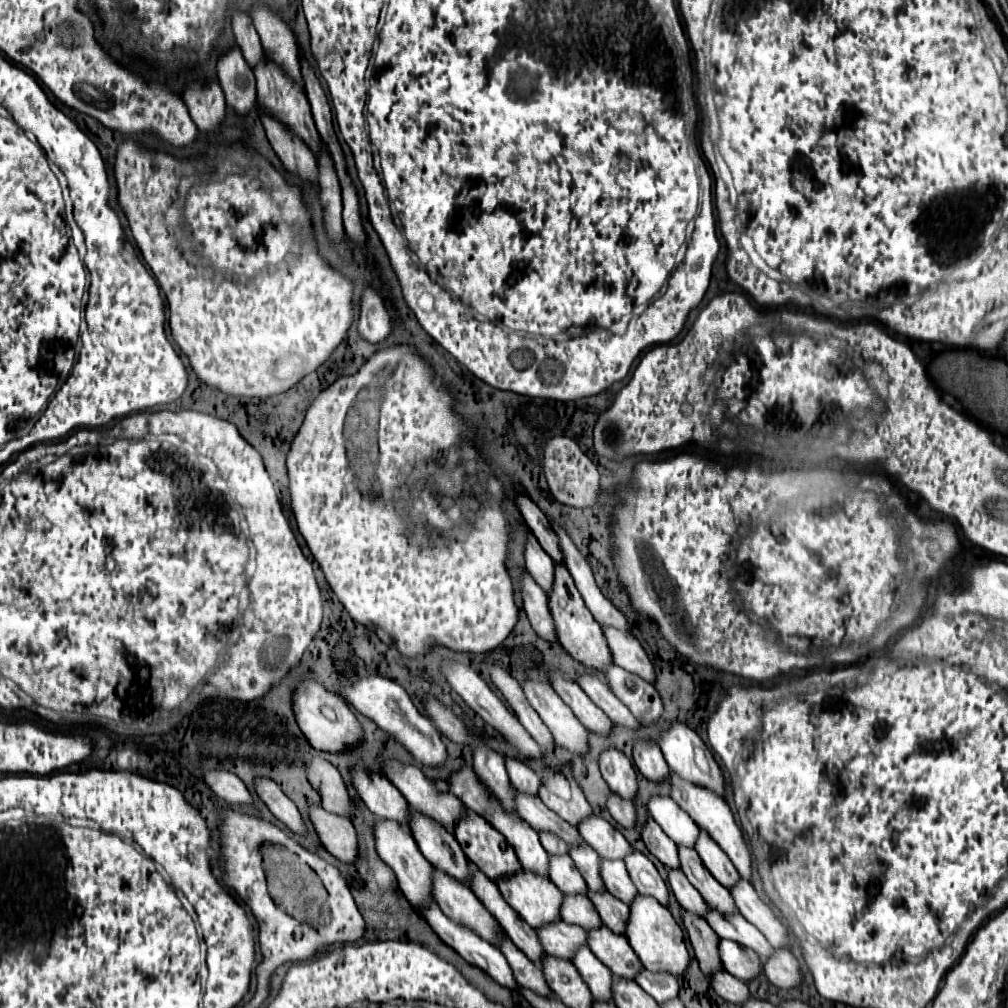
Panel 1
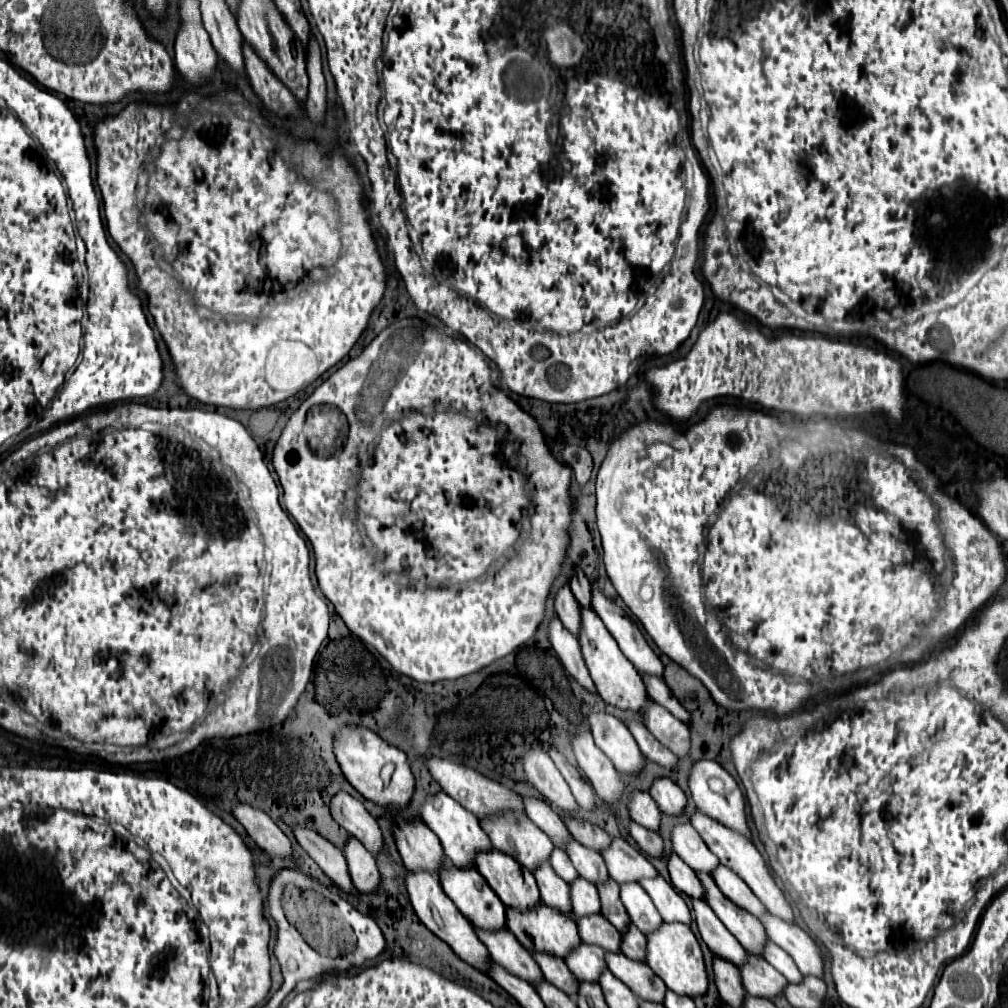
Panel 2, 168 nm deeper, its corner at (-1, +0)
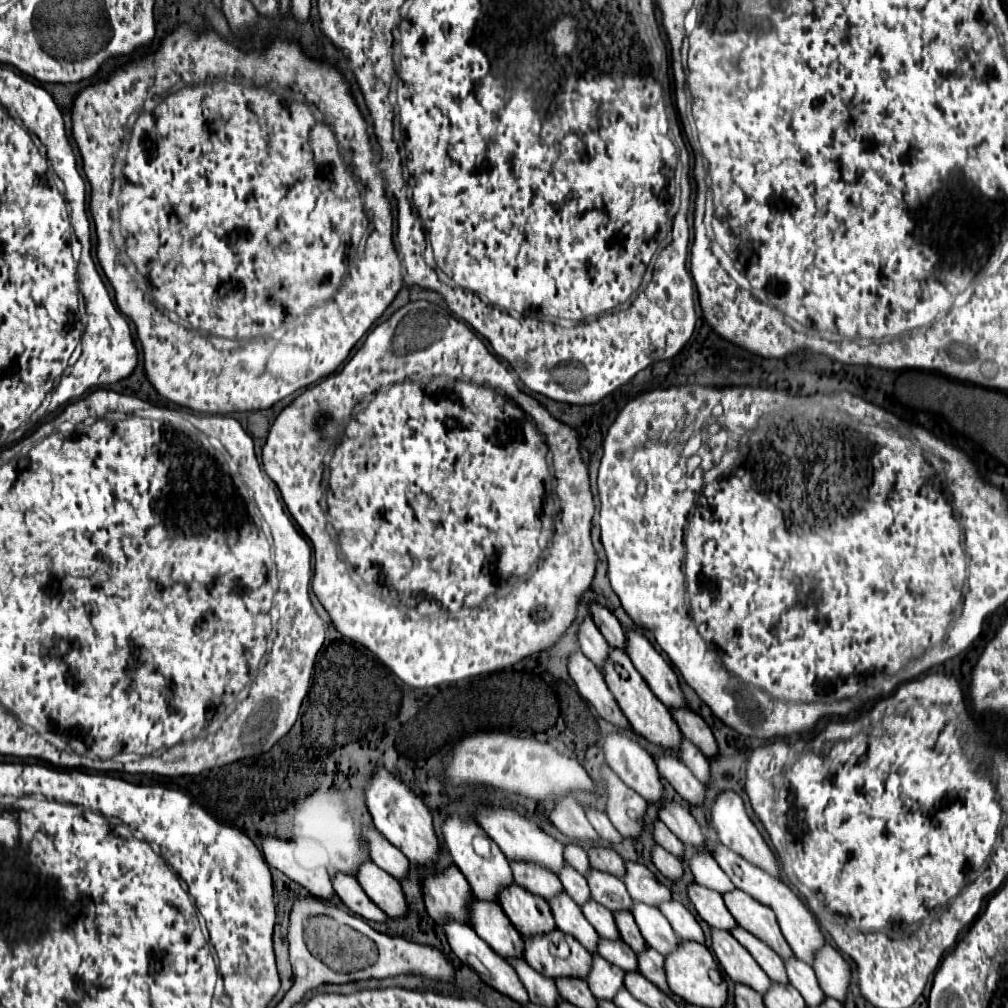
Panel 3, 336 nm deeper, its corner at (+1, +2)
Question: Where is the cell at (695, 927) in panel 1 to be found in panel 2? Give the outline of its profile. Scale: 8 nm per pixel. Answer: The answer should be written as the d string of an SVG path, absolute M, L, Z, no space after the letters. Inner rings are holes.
M713 955L713 975L715 975L715 985L719 989L721 999L725 1003L731 1003L731 1007L739 1007L745 995L743 985L739 983L739 969L727 959Z

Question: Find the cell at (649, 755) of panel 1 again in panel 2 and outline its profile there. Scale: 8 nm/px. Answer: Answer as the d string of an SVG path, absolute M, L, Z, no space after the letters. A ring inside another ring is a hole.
M655 777L649 793L655 799L655 803L659 805L659 809L669 815L679 815L687 803L685 793L669 777Z

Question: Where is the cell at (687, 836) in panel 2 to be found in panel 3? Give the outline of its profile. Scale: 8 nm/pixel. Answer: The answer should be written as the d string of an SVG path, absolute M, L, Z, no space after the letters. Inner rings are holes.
M697 851L689 859L689 867L695 875L695 881L707 889L713 889L721 895L729 893L735 889L731 879L723 873L723 869L717 865L717 861L707 853L707 851Z

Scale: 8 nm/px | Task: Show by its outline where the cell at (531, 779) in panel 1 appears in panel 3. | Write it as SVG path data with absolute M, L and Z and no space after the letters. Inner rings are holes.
M575 843L565 845L563 849L565 849L565 859L567 859L567 863L569 863L577 873L581 873L583 877L587 877L587 875L589 875L589 869L591 869L587 851L585 851L583 847L575 845Z

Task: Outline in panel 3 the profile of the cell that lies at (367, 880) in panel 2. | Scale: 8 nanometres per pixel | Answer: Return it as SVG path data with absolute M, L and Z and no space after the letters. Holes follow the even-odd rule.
M367 861L359 867L357 881L367 897L391 919L401 919L407 915L407 901L401 883L387 871L379 869L373 861Z

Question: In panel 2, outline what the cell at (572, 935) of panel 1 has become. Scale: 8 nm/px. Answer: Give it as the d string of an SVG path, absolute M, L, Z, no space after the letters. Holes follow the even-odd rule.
M579 943L565 955L565 965L579 981L597 981L599 971L605 967L605 951L595 945Z

